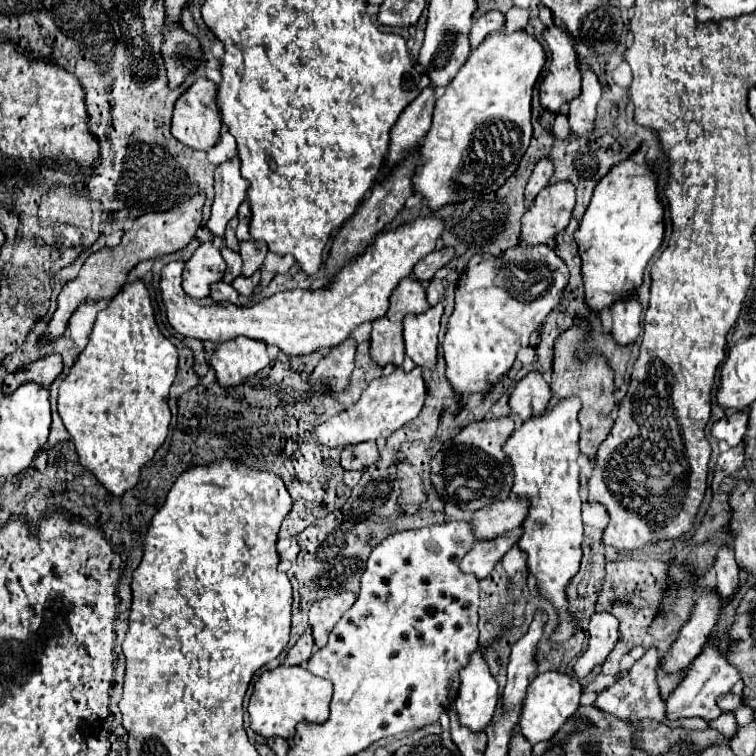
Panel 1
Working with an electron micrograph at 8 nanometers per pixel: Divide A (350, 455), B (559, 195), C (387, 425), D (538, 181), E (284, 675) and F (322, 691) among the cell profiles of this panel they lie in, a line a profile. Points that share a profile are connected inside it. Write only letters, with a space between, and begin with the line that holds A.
A
B
C
D
E F

